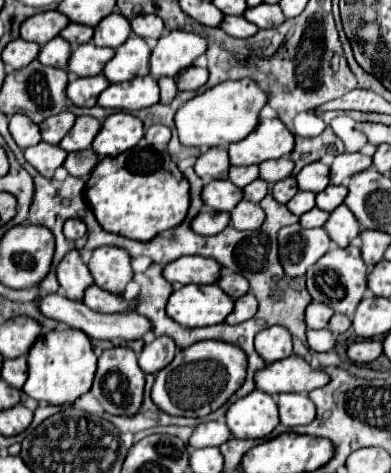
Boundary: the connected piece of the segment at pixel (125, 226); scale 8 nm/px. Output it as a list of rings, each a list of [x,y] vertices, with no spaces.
[[[138,145],[118,157],[102,159],[88,179],[86,197],[106,231],[146,243],[184,221],[190,207],[190,183],[168,153]]]

